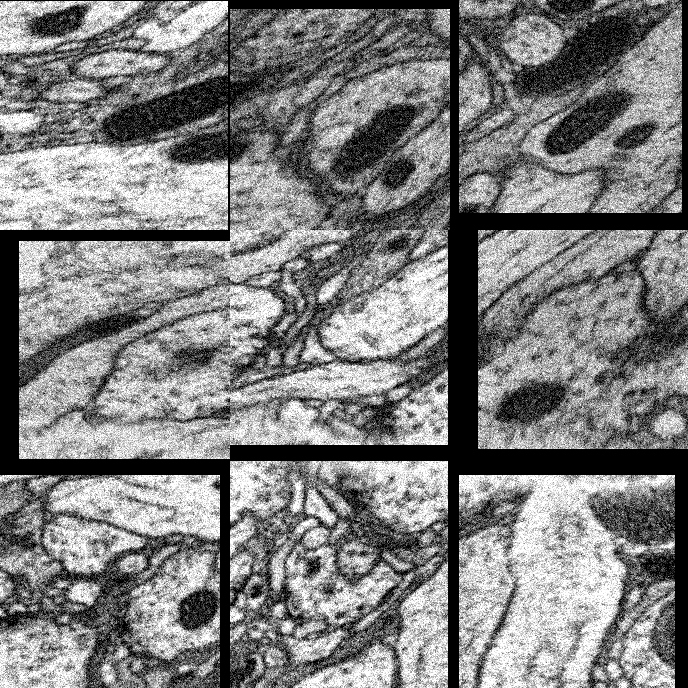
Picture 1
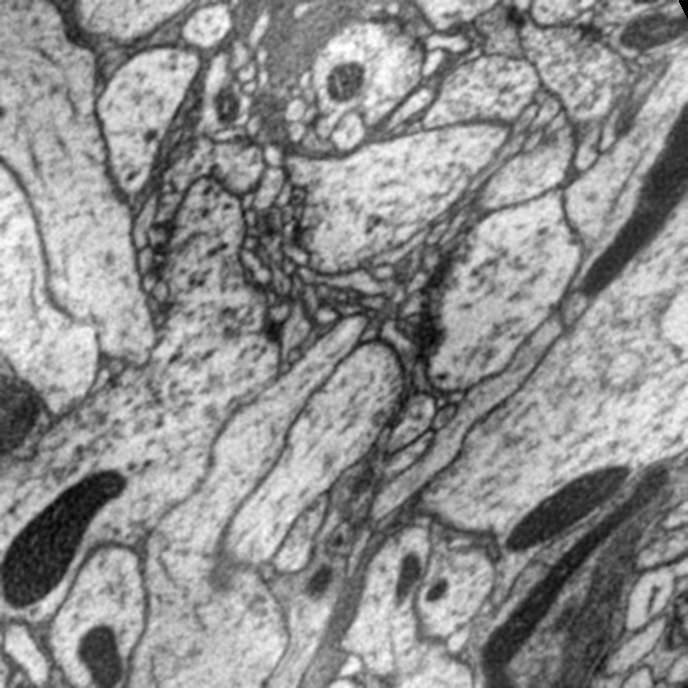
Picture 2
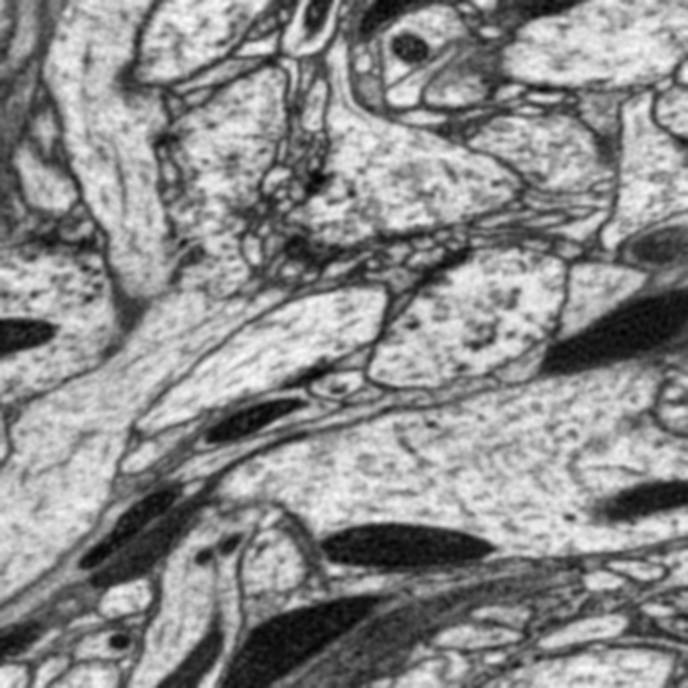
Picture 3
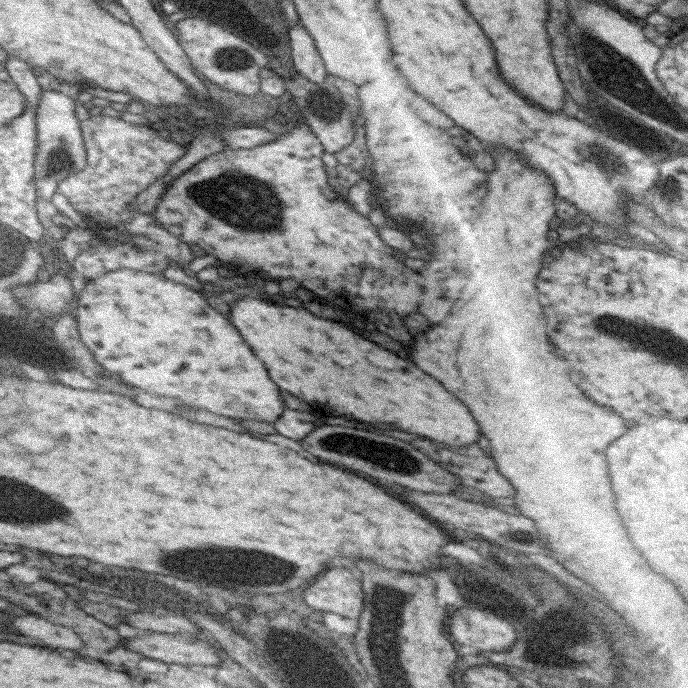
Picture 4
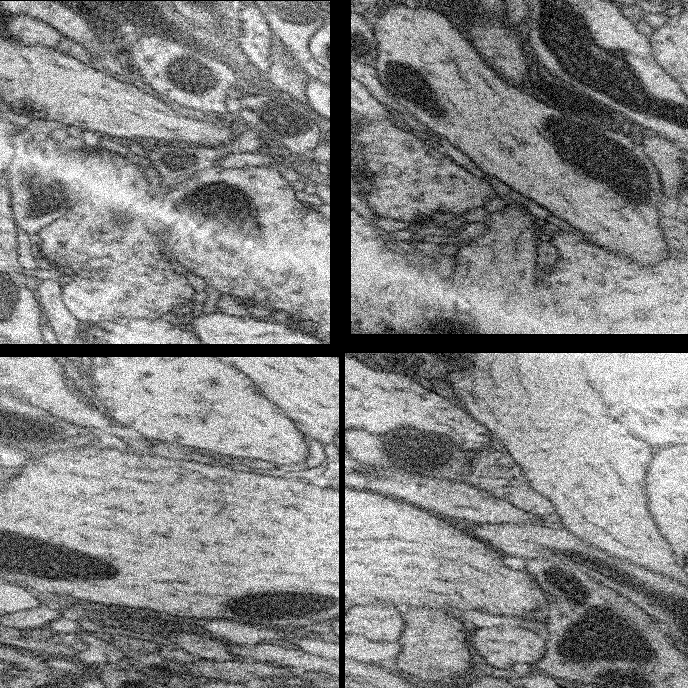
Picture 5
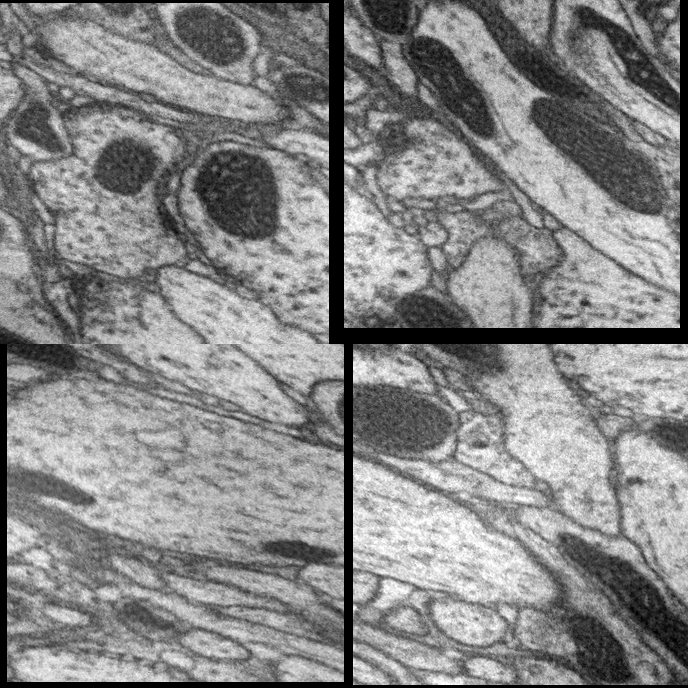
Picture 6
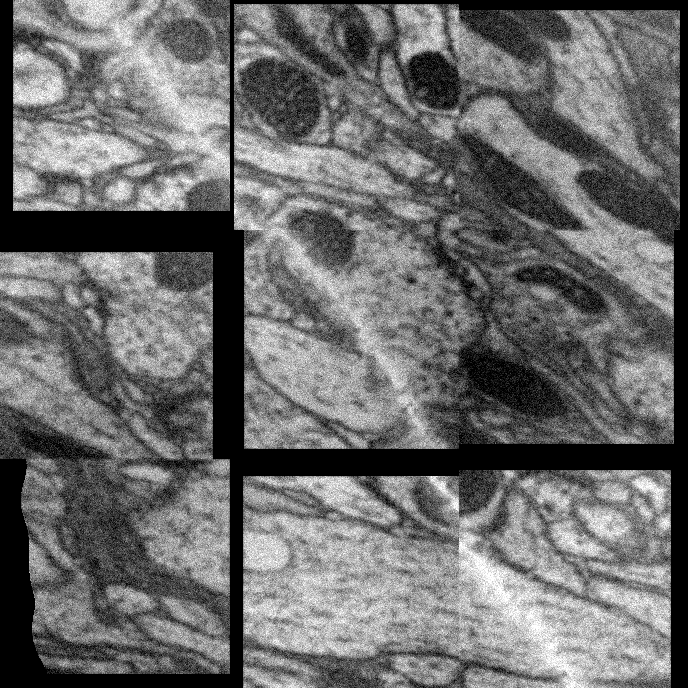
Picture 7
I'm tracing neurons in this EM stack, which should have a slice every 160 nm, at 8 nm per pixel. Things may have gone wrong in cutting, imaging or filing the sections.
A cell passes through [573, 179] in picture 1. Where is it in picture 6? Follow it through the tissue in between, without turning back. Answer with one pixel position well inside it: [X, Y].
[301, 351]

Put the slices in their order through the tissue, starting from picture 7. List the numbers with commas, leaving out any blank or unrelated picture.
7, 6, 5, 4, 3, 2, 1

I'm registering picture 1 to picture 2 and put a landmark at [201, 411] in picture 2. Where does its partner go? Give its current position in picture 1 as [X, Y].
[517, 391]

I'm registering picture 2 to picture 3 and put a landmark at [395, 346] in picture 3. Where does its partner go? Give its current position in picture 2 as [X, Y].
[446, 359]

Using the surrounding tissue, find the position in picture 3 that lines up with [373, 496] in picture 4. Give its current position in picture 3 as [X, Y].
[248, 459]

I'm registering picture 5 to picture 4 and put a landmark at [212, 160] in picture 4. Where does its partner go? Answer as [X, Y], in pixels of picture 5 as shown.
[175, 184]

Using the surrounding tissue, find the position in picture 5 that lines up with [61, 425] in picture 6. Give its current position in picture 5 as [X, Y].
[95, 513]

